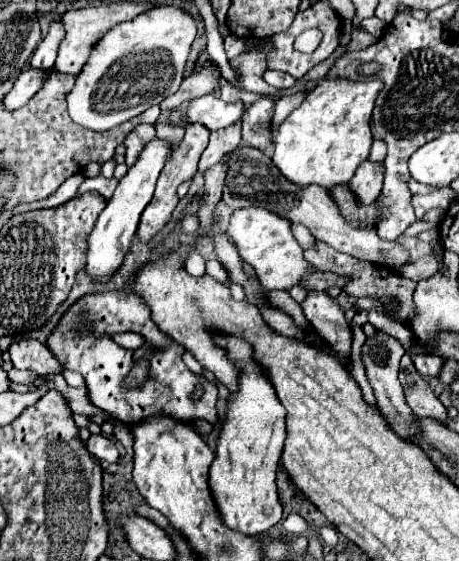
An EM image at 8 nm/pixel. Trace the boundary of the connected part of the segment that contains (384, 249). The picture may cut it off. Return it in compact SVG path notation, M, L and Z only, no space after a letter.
M238 147L234 153L230 153L230 159L226 161L230 165L226 185L224 185L224 203L232 209L240 207L264 207L292 223L302 223L304 227L310 229L310 233L318 239L324 241L326 245L332 245L336 251L348 253L356 259L368 261L368 263L378 263L378 265L388 265L388 267L404 267L408 263L410 251L402 247L398 241L384 241L378 237L376 227L352 227L344 215L340 213L334 197L330 195L328 189L322 189L318 185L310 185L306 189L296 187L288 179L280 175L272 159L252 147Z

